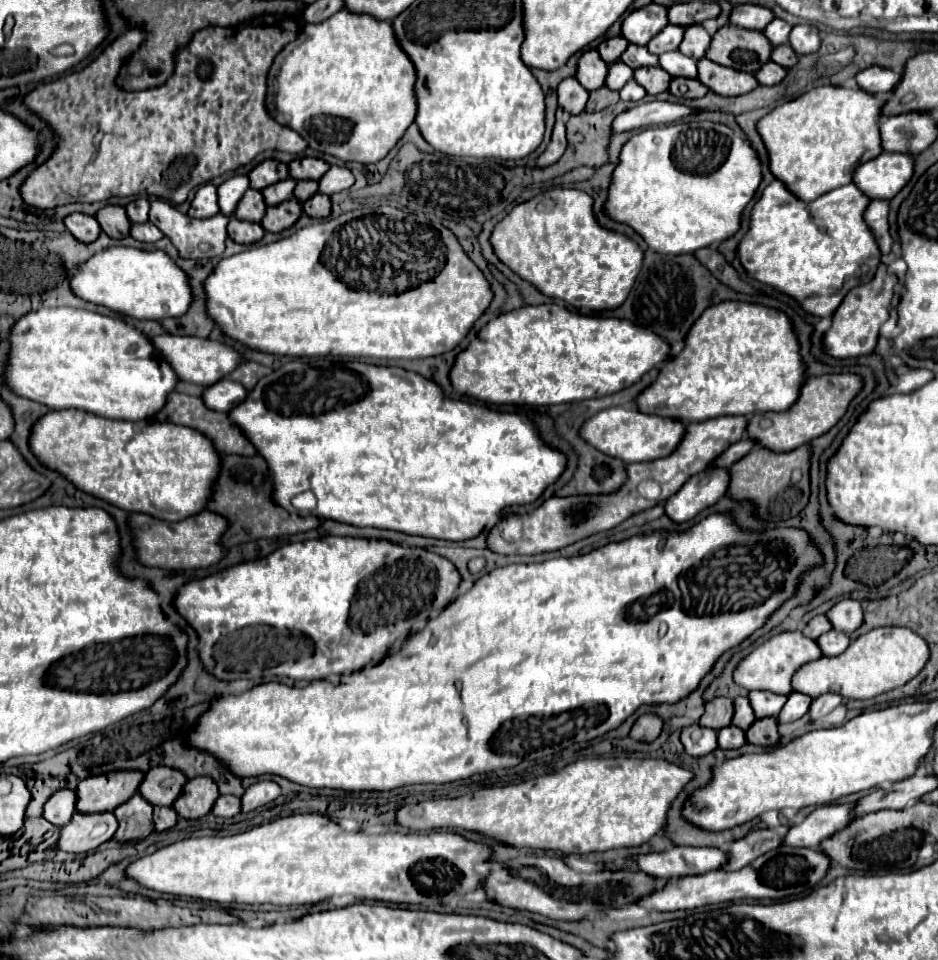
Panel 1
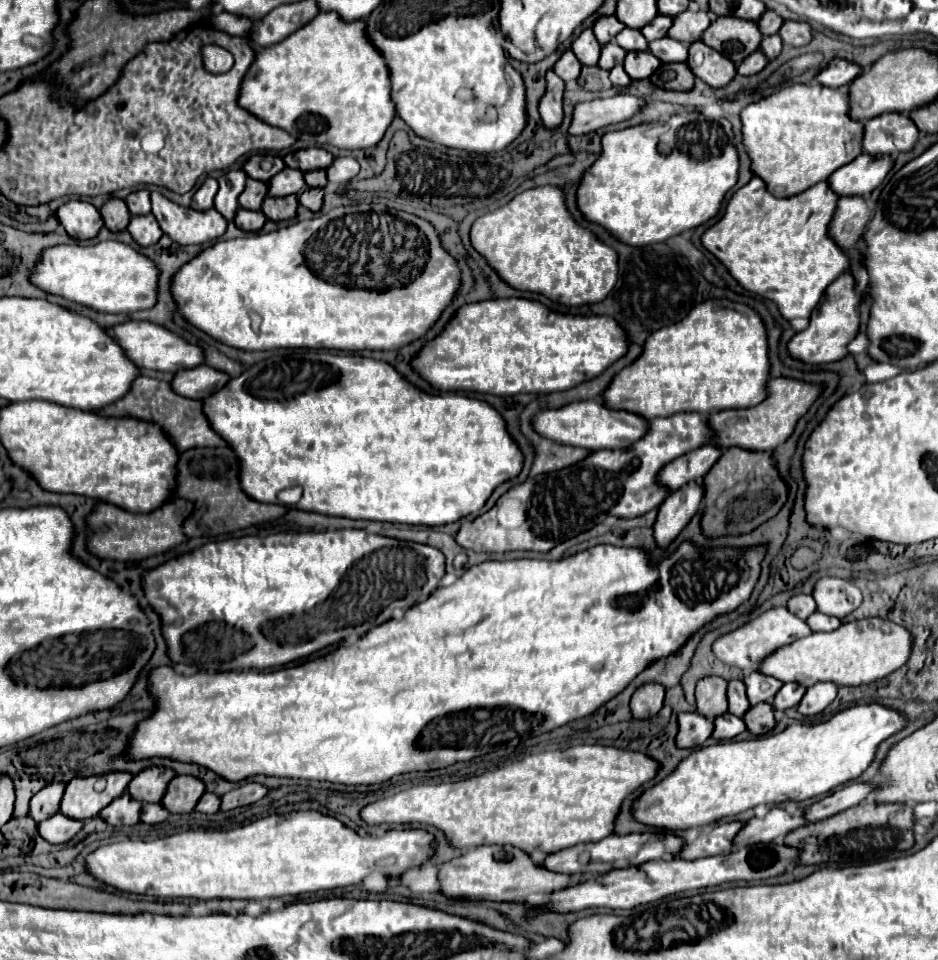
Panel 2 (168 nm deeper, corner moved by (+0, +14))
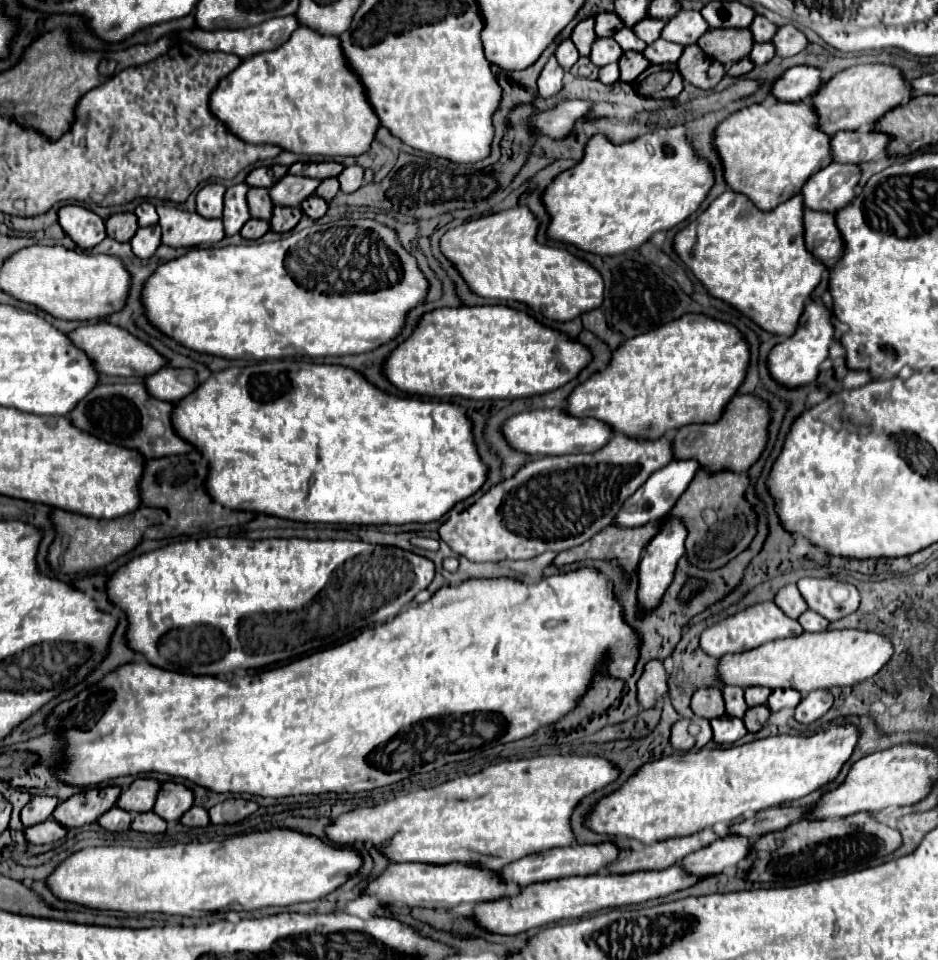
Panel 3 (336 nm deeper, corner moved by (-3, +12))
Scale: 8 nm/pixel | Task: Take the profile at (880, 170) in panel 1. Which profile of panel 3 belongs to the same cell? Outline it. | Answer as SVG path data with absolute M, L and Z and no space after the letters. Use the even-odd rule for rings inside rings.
M829 164L815 176L807 178L799 192L811 210L841 210L853 198L853 188L859 182L859 168L855 164Z

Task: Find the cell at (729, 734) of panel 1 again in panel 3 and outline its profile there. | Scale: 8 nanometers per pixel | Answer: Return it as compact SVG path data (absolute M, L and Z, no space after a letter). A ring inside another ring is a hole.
M727 714L719 716L719 718L713 718L711 728L713 728L713 740L717 744L733 744L747 734L743 720L741 718L731 718Z

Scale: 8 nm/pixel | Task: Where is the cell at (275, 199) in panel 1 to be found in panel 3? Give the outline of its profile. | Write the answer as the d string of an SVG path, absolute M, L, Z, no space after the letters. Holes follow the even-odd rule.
M285 174L271 190L271 200L277 206L301 206L305 198L315 194L317 186L321 182L315 178L301 178L301 176L291 176Z

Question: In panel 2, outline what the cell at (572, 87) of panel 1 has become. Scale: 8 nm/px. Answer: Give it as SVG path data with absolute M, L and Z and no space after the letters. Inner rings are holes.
M566 50L560 60L556 62L554 66L554 72L564 80L564 82L572 82L572 80L578 80L580 78L580 70L582 70L582 64L578 62L578 58L574 56L572 50Z

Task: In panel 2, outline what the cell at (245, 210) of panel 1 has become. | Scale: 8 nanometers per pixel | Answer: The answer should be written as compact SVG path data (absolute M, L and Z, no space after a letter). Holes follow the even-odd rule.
M248 178L246 188L240 194L240 206L246 208L246 210L260 210L266 194L268 194L268 184L266 182L256 182L256 180Z

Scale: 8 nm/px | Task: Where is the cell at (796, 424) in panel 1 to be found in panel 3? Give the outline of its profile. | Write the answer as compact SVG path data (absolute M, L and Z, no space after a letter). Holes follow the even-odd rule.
M739 394L737 398L731 398L727 410L723 410L721 418L715 424L693 424L677 430L671 440L675 446L675 460L697 460L699 466L709 472L747 472L747 468L759 458L759 452L765 448L767 422L767 406L753 396Z

